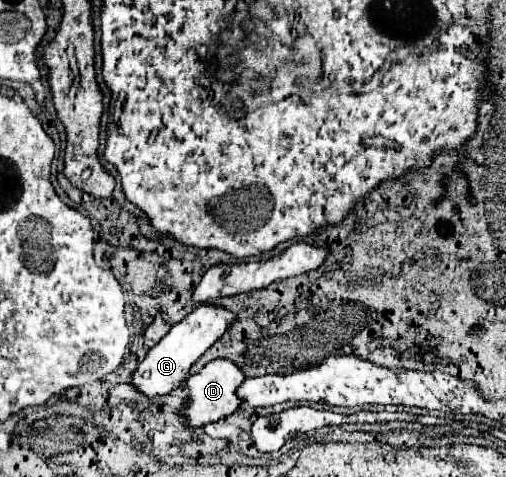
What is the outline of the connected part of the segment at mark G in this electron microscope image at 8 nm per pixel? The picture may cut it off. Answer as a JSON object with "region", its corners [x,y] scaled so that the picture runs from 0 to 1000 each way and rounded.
{"region":[[[419,635],[391,639],[375,660],[368,660],[356,677],[348,677],[308,727],[292,736],[289,753],[261,786],[261,803],[292,832],[324,828],[344,820],[348,811],[364,811],[368,795],[375,790],[379,765],[435,711],[435,702],[443,702],[443,694],[451,694],[462,681],[462,673],[466,673],[466,656],[451,652],[447,644],[419,639]]]}

